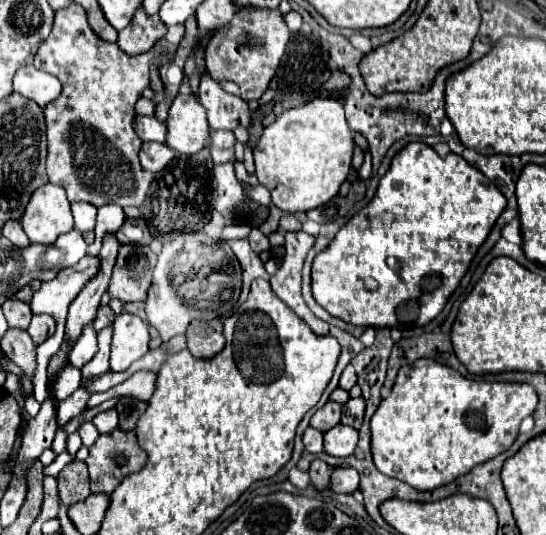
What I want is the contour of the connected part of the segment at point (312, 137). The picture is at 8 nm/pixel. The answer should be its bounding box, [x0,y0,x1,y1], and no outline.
[254,99,354,213]

